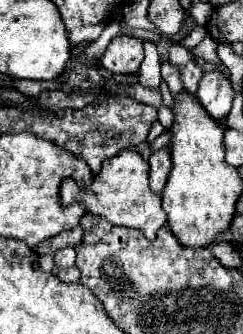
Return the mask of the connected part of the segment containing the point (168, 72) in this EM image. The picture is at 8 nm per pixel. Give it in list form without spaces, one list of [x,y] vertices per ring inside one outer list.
[[[163,62],[161,64],[161,76],[167,82],[169,90],[173,96],[177,96],[179,92],[183,92],[183,82],[181,82],[181,72],[177,66],[173,66],[171,62]]]

